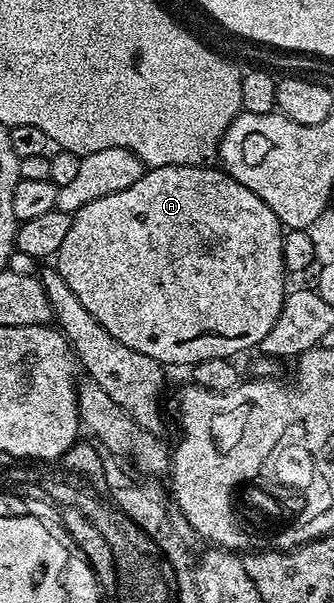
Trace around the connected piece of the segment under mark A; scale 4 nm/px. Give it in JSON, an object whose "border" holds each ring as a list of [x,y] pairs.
{"border":[[[185,164],[184,166],[164,166],[147,170],[140,182],[132,182],[128,190],[116,190],[116,194],[108,194],[104,198],[96,198],[96,202],[88,202],[70,217],[68,235],[60,246],[56,257],[58,272],[68,282],[72,294],[116,338],[116,342],[124,342],[124,346],[132,346],[132,350],[140,350],[140,354],[148,354],[148,358],[158,361],[163,366],[169,364],[186,364],[193,366],[208,358],[234,358],[237,352],[246,352],[249,348],[257,349],[261,345],[264,334],[272,330],[276,318],[280,318],[282,303],[286,300],[288,273],[282,257],[282,237],[284,229],[281,222],[268,210],[268,206],[248,186],[240,186],[236,178],[218,166]]]}

